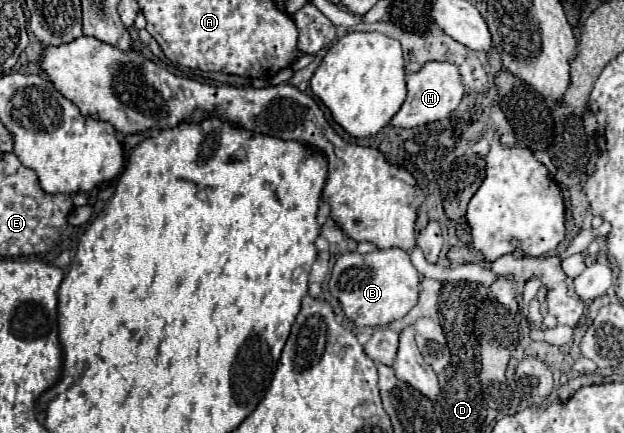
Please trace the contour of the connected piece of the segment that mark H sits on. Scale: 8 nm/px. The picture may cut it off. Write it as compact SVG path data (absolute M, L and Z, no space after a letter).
M425 62L421 66L421 70L407 74L407 100L403 102L401 110L393 116L391 126L399 126L399 128L415 128L415 126L423 126L427 122L435 122L441 118L447 118L461 102L465 88L463 88L463 78L459 74L457 64L453 62Z

